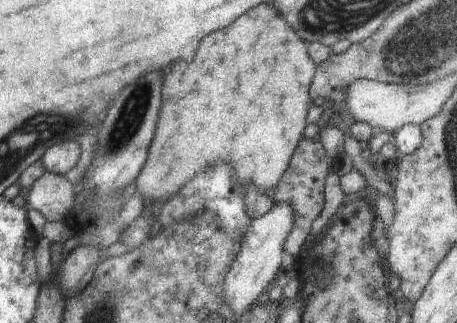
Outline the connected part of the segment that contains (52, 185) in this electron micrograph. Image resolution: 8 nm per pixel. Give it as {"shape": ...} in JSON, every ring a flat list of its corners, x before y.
{"shape":[[44,172,25,191,26,207,40,211,47,221,63,220,76,205,76,185,64,176]]}

